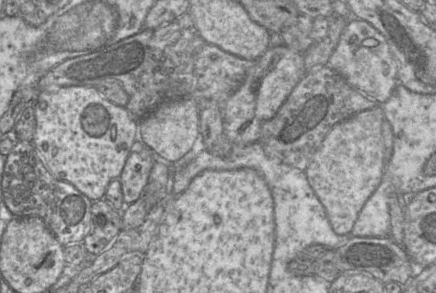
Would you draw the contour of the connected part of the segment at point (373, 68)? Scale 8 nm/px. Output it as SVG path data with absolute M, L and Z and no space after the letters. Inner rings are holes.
M354 17L348 20L328 66L350 86L378 104L385 103L399 83L398 65L384 36L367 21Z

